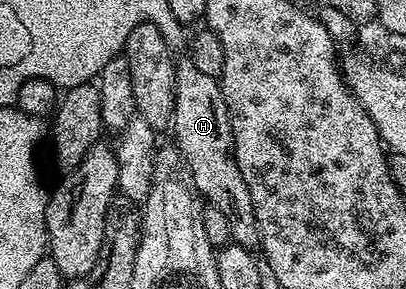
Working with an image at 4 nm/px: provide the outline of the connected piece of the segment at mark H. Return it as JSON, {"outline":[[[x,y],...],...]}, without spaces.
{"outline":[[[188,56],[176,62],[176,111],[172,113],[171,125],[176,126],[176,142],[192,173],[190,182],[197,195],[226,216],[226,224],[230,224],[232,233],[231,241],[235,245],[259,247],[258,220],[250,200],[250,188],[246,188],[246,180],[242,180],[242,172],[238,168],[224,93],[217,78],[206,76],[206,72],[194,68]]]}

